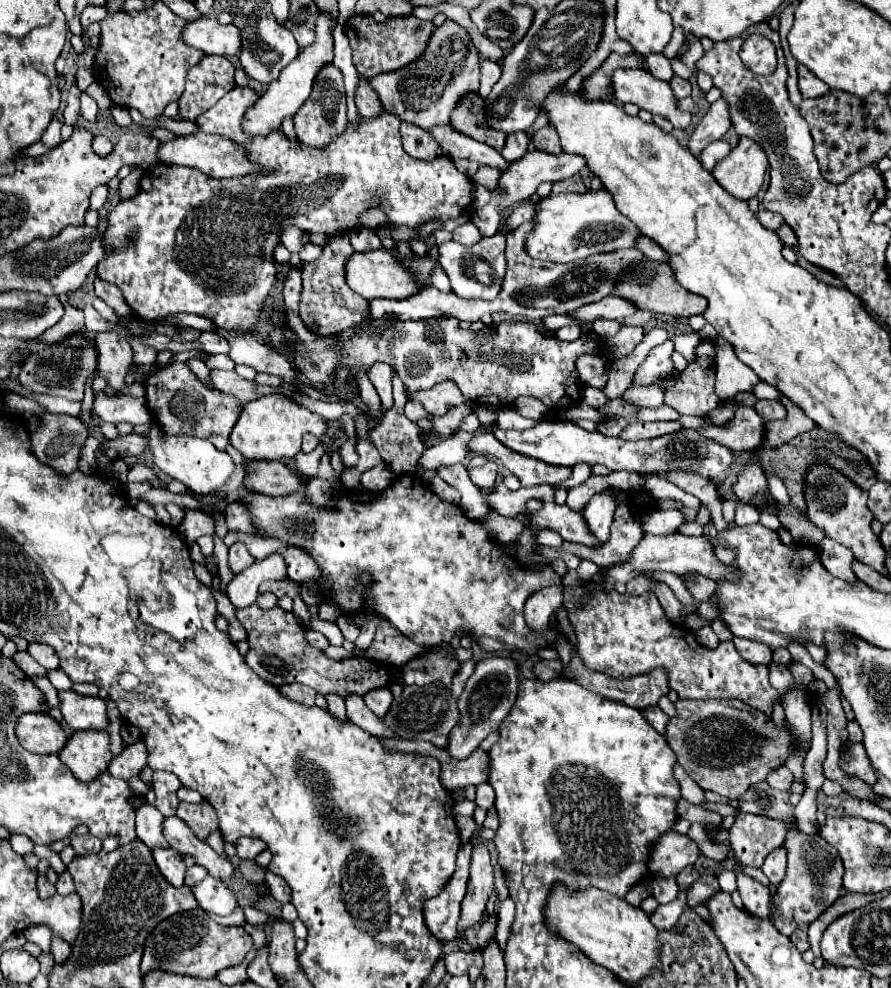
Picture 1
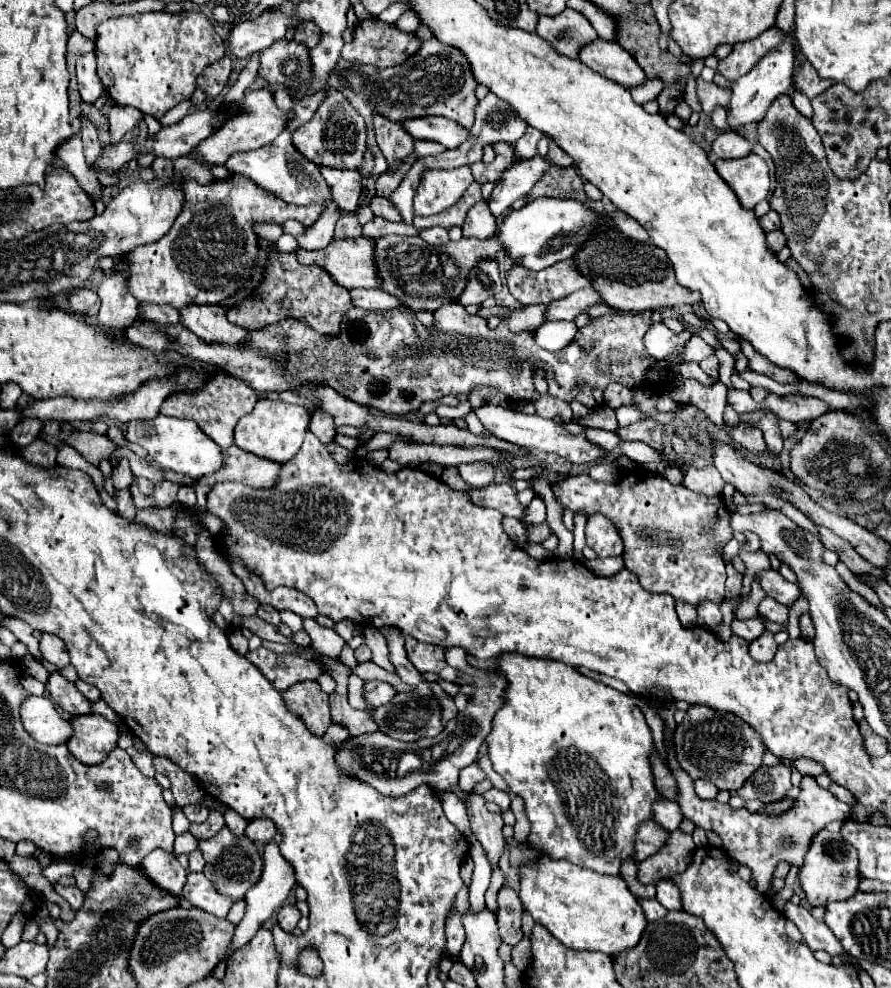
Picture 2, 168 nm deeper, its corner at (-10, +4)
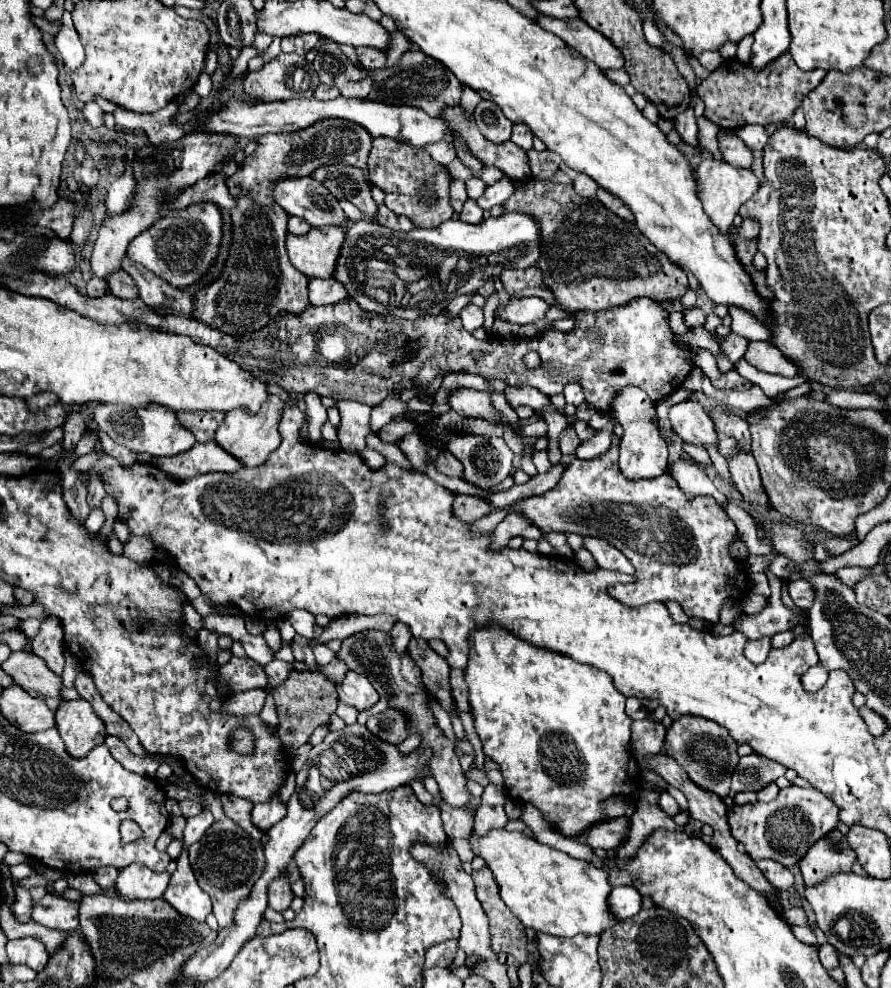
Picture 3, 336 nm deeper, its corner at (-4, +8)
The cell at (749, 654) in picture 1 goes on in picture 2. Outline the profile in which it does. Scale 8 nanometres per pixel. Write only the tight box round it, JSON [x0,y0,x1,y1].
[750,632,778,662]

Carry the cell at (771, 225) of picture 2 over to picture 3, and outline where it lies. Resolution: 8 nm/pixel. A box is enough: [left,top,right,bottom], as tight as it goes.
[738,218,760,238]

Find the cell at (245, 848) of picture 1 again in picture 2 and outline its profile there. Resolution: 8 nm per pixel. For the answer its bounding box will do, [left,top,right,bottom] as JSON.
[246,818,276,844]

